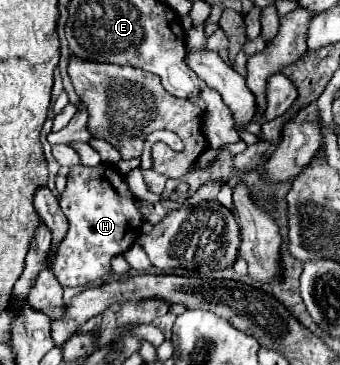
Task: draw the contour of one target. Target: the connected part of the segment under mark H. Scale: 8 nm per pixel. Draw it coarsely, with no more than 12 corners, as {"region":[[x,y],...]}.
{"region":[[73,166],[53,258],[63,288],[109,276],[145,224],[125,178]]}

